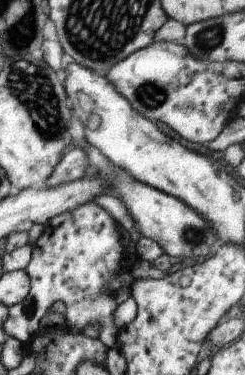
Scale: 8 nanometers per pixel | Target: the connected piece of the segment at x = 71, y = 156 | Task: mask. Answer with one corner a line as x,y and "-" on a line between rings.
82,147
68,149
60,159
60,163
56,165
52,175
46,179
46,189
48,187
60,187
64,183
82,178
88,162
88,153

